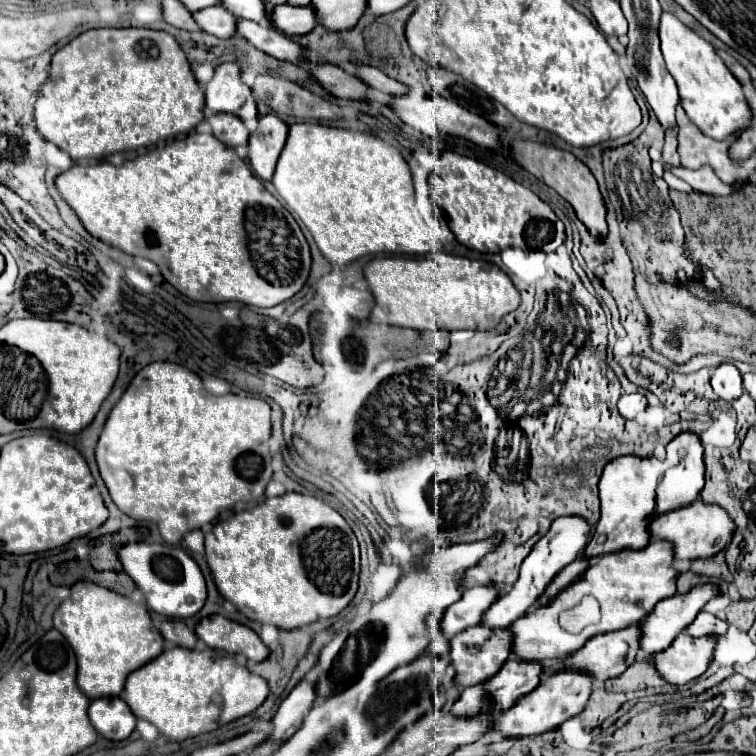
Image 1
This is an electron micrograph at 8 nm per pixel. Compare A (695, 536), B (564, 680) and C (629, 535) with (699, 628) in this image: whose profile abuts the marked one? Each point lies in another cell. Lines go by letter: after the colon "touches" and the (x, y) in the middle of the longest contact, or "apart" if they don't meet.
A: apart
B: apart
C: apart

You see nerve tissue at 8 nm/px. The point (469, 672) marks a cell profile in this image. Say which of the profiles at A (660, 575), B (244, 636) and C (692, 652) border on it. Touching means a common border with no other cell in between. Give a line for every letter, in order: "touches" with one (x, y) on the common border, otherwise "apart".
A: touches (511, 640)
B: apart
C: apart

